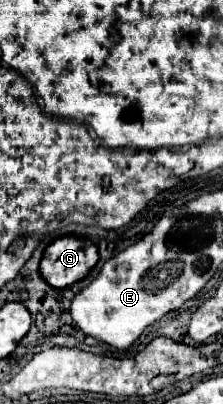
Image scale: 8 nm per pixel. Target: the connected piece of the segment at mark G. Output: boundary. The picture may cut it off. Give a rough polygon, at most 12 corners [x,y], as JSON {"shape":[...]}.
{"shape":[[84,238],[54,240],[40,260],[52,288],[66,288],[98,262]]}

